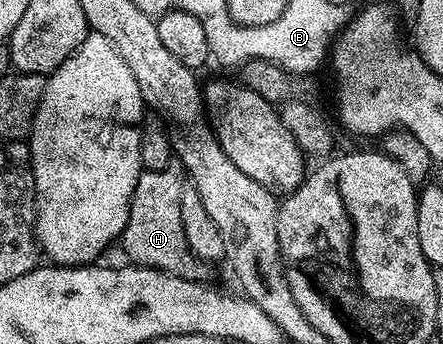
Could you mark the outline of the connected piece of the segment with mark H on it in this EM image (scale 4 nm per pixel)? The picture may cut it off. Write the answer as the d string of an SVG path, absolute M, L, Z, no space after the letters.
M171 165L163 171L143 170L132 193L130 212L126 228L120 236L120 244L126 250L131 264L139 267L155 267L158 271L169 271L171 275L195 278L194 270L200 267L199 260L190 252L184 237L184 225L180 225L180 197L184 175L177 166Z

